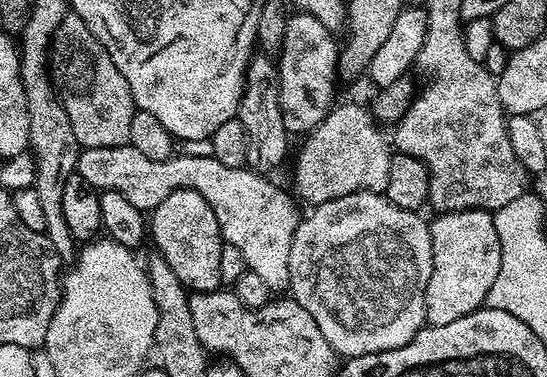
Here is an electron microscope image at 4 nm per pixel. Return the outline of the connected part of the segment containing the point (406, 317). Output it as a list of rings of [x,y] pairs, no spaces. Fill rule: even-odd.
[[[356,191],[347,197],[335,197],[335,201],[316,204],[309,216],[302,218],[297,224],[297,232],[293,238],[290,253],[290,281],[288,290],[291,297],[311,317],[315,317],[315,325],[319,325],[319,333],[327,337],[327,341],[333,346],[333,350],[341,357],[352,357],[354,355],[370,355],[380,351],[390,351],[396,347],[407,345],[415,337],[415,333],[426,326],[425,321],[425,294],[427,293],[427,281],[431,281],[431,265],[433,254],[431,253],[431,233],[429,223],[421,220],[418,212],[399,209],[384,194],[375,191]]]

